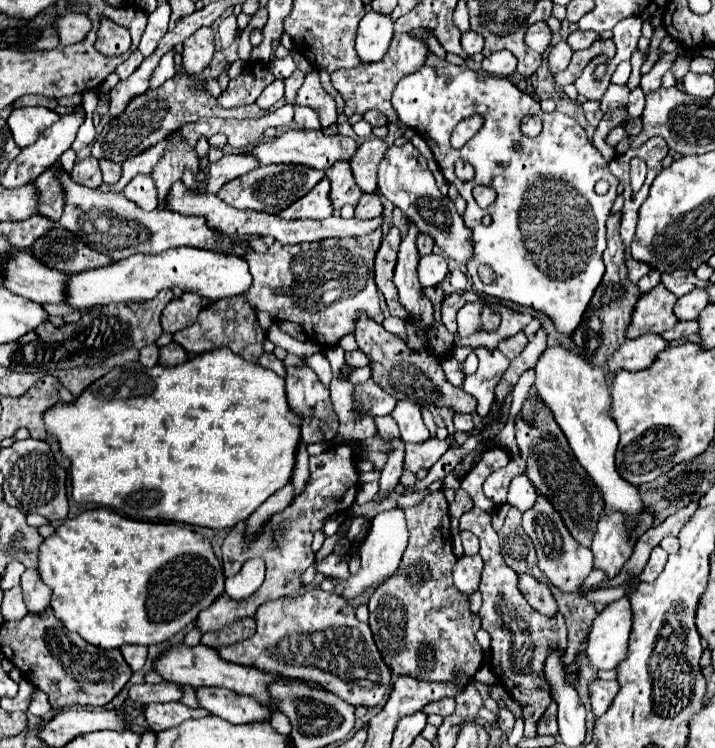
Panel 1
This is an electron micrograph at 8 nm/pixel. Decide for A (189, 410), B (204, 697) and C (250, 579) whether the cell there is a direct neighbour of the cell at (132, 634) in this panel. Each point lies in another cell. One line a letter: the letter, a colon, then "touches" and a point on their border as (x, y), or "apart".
A: touches (117, 512)
B: apart
C: touches (224, 584)

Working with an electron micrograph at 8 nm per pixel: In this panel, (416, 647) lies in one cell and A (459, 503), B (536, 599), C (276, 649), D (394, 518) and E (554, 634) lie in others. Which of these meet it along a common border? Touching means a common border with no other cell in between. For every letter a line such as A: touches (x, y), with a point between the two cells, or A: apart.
A: touches (450, 532)
B: apart
C: touches (378, 649)
D: touches (403, 550)
E: touches (480, 619)

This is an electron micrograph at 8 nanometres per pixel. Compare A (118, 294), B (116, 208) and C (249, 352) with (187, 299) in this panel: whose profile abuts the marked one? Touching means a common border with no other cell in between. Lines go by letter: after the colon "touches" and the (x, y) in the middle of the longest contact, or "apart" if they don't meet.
A: touches (193, 293)
B: apart
C: touches (192, 323)

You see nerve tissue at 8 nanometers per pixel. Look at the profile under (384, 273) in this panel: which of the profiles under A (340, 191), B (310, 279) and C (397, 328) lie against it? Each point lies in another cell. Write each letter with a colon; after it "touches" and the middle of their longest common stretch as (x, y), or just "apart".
A: apart
B: touches (373, 266)
C: touches (399, 317)

